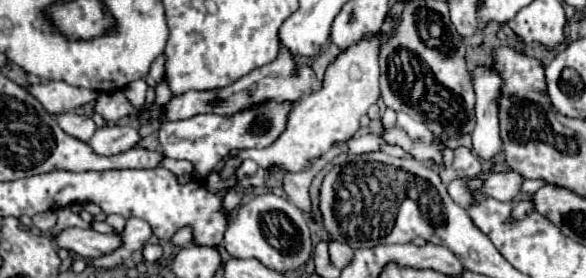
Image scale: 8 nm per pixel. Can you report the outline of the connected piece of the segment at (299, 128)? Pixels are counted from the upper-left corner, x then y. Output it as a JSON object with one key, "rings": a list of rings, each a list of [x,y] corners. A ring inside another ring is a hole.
{"rings":[[[376,32],[372,36],[364,36],[354,46],[342,50],[336,60],[326,68],[324,80],[316,92],[304,94],[300,102],[294,106],[288,118],[288,126],[284,134],[268,148],[262,150],[240,150],[240,158],[252,158],[262,168],[280,164],[282,172],[300,172],[308,168],[314,156],[322,156],[332,148],[338,140],[348,140],[360,128],[360,118],[368,112],[372,104],[380,98],[380,66],[378,56],[380,48],[392,38],[392,34]]]}

